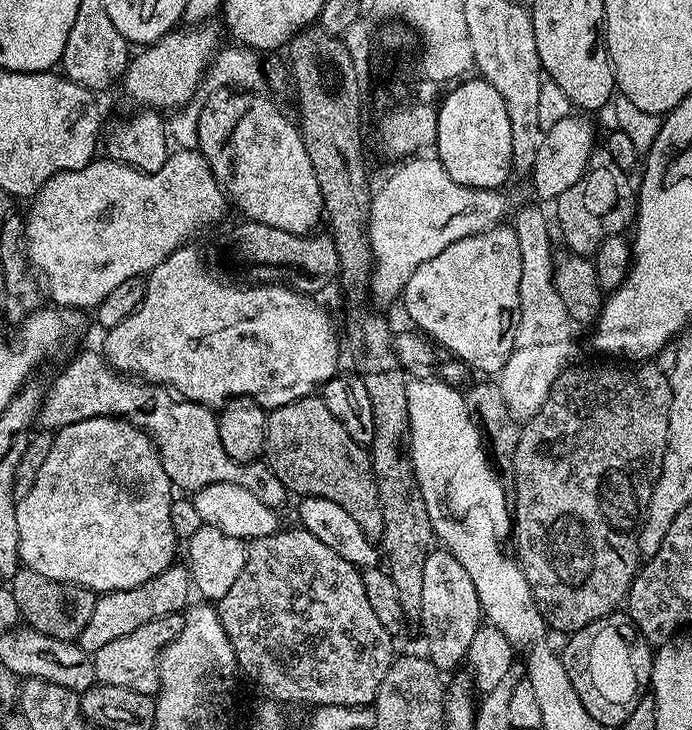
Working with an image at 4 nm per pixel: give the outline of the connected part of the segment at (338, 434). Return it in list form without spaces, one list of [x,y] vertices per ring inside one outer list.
[[[319,395],[304,396],[300,400],[290,402],[286,406],[278,406],[268,412],[268,443],[266,445],[266,461],[272,467],[272,472],[289,488],[292,492],[297,492],[297,497],[305,496],[323,496],[332,502],[336,502],[342,509],[346,510],[358,522],[358,526],[362,528],[363,534],[373,541],[379,541],[384,534],[384,519],[382,518],[382,506],[380,505],[380,495],[378,494],[378,486],[376,485],[376,475],[372,469],[372,457],[369,449],[365,445],[354,442],[354,438],[350,438],[350,434],[346,434],[346,430],[342,430],[342,422],[338,422],[338,418],[334,418],[334,414],[330,414],[330,410],[326,410],[326,402]]]

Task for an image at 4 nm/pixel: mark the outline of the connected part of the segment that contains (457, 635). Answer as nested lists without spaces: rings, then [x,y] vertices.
[[[443,546],[433,547],[422,569],[422,606],[418,623],[424,627],[424,636],[428,639],[426,655],[441,673],[448,674],[451,668],[465,663],[470,642],[474,642],[474,634],[482,623],[482,609],[478,590],[474,590],[466,566]]]

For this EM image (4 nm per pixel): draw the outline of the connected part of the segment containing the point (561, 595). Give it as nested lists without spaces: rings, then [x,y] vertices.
[[[640,362],[635,366],[624,366],[628,368],[575,368],[569,366],[564,369],[562,374],[558,374],[558,378],[554,382],[554,386],[550,386],[550,394],[546,394],[546,402],[542,402],[542,410],[538,410],[538,414],[531,416],[529,420],[521,427],[520,437],[518,438],[518,446],[514,450],[514,454],[510,457],[512,464],[512,476],[516,479],[516,500],[514,496],[514,515],[510,520],[510,536],[512,532],[512,540],[516,543],[515,559],[520,565],[520,569],[526,574],[526,582],[530,582],[530,590],[532,596],[536,600],[536,604],[540,607],[541,614],[544,615],[545,625],[549,629],[557,628],[563,634],[571,634],[577,632],[582,626],[586,626],[590,622],[594,622],[598,618],[608,616],[611,612],[617,611],[627,601],[628,591],[632,588],[632,579],[638,575],[642,567],[642,557],[640,555],[640,526],[644,523],[645,515],[648,511],[648,503],[650,502],[650,494],[654,490],[654,486],[660,477],[662,470],[662,462],[666,454],[666,446],[668,445],[668,415],[672,409],[672,381],[670,376],[663,373],[655,362]]]

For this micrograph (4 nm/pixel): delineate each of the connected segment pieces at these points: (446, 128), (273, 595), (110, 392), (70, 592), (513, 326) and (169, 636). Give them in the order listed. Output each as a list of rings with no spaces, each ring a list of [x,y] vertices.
[[[483,78],[475,79],[457,83],[453,87],[457,88],[444,101],[439,101],[434,152],[454,182],[471,188],[500,190],[505,187],[508,172],[513,171],[510,118],[502,94]]]
[[[304,527],[287,528],[253,540],[247,545],[245,565],[242,566],[241,574],[235,579],[234,586],[231,586],[226,596],[215,605],[215,610],[220,615],[222,622],[222,630],[226,630],[226,638],[230,638],[230,646],[234,646],[239,671],[243,675],[245,672],[258,687],[265,688],[269,692],[267,695],[276,702],[285,700],[288,704],[317,704],[316,706],[321,709],[326,706],[363,708],[371,705],[378,694],[378,686],[382,686],[382,678],[386,678],[386,670],[390,670],[392,665],[394,638],[388,633],[386,626],[382,626],[382,622],[378,622],[378,617],[375,616],[370,601],[366,599],[366,586],[362,586],[361,569],[340,557],[334,550],[330,550],[325,543],[320,542]]]
[[[99,351],[80,352],[53,378],[48,392],[46,388],[40,401],[40,412],[36,415],[36,424],[44,430],[59,430],[95,416],[118,416],[141,428],[156,445],[156,452],[172,485],[177,489],[185,488],[188,491],[185,493],[194,494],[199,488],[218,482],[234,484],[245,479],[245,465],[237,464],[226,454],[226,450],[222,450],[222,438],[218,438],[217,413],[213,409],[177,398],[163,384],[151,384],[148,380],[117,372]]]
[[[23,566],[10,577],[10,591],[14,602],[18,602],[20,619],[27,627],[59,640],[76,640],[82,634],[82,626],[86,626],[90,614],[94,614],[97,597],[97,593],[88,588],[42,578],[42,574]]]
[[[504,227],[487,228],[484,232],[470,234],[470,238],[462,238],[451,246],[446,246],[446,250],[442,250],[442,254],[434,254],[434,258],[430,258],[430,262],[422,262],[422,266],[418,266],[418,270],[414,270],[414,274],[410,274],[410,282],[406,282],[402,293],[404,312],[417,324],[413,325],[423,335],[439,345],[441,349],[444,347],[448,354],[468,365],[469,369],[476,371],[477,368],[480,372],[492,372],[492,374],[498,374],[504,369],[510,354],[514,350],[514,334],[518,330],[518,314],[520,313],[520,307],[518,306],[518,282],[522,279],[522,254],[518,250],[518,234],[515,227]]]
[[[173,614],[154,618],[146,622],[146,626],[138,626],[138,630],[125,634],[122,638],[114,638],[102,646],[102,650],[91,653],[94,670],[99,683],[110,686],[122,686],[126,690],[138,690],[138,694],[155,697],[160,691],[160,655],[162,650],[182,630],[183,615]]]

